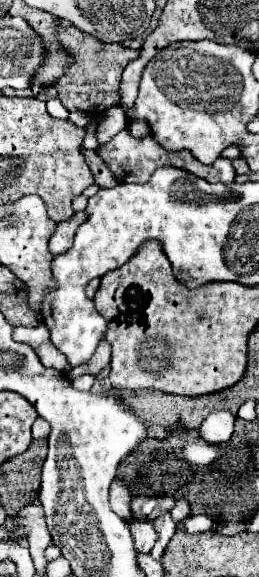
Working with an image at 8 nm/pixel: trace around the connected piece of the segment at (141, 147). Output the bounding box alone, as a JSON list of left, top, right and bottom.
[96,130,236,184]

